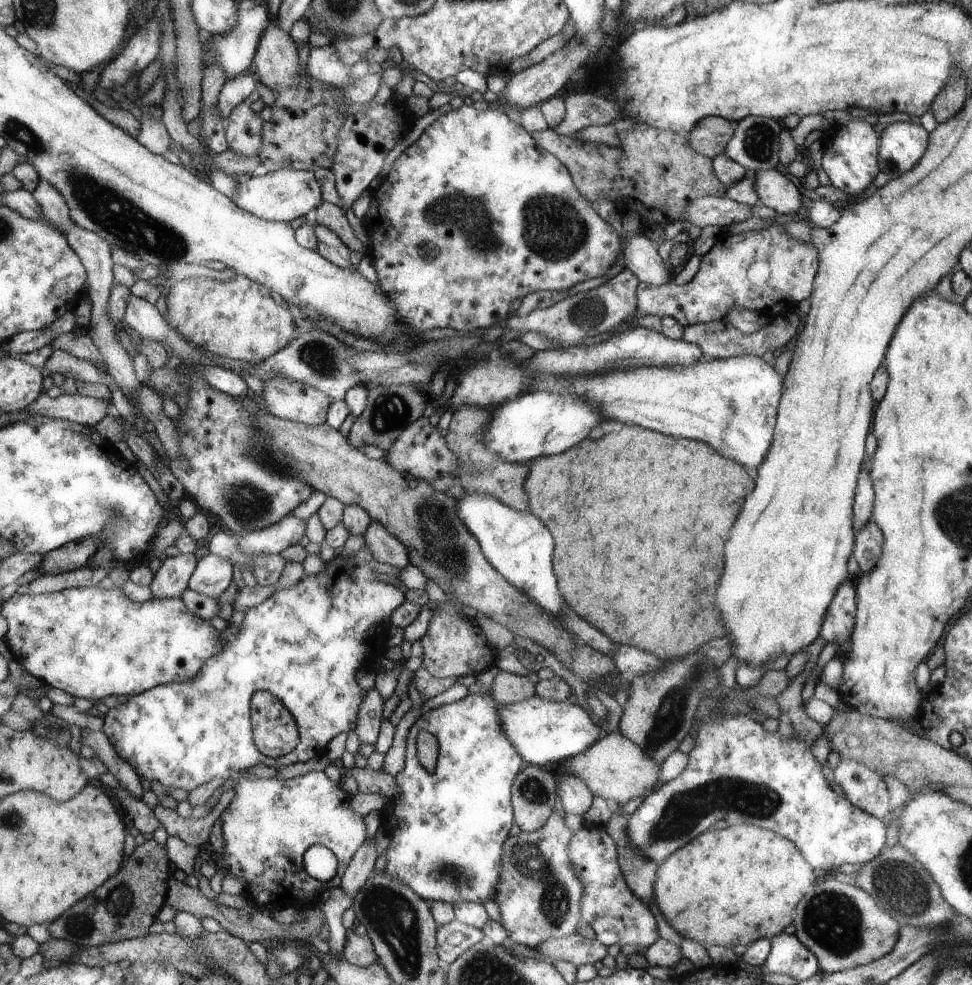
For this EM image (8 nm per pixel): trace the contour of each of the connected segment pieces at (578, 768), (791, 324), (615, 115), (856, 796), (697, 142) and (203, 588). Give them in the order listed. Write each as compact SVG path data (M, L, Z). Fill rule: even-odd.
M620 733L602 736L583 753L561 761L556 767L564 768L568 774L582 778L593 795L604 796L613 805L623 806L632 798L646 798L661 787L661 765L642 747Z
M788 310L786 314L773 316L769 324L764 328L746 334L732 325L728 325L724 320L712 321L707 323L696 323L684 327L683 338L686 342L695 343L703 350L704 357L707 359L727 359L737 356L756 356L762 358L766 352L779 353L796 334L798 334L800 318L795 310Z
M590 92L569 94L564 100L564 106L564 120L553 129L560 135L569 137L586 126L608 125L626 117L626 112L618 102L612 102Z
M842 760L833 770L834 781L842 788L846 798L860 810L883 820L894 815L890 806L890 795L884 777L868 766L854 760Z
M722 117L703 118L688 134L691 146L700 155L711 159L724 153L728 142L734 138L735 123Z
M202 552L189 578L188 589L217 600L233 581L232 567L230 560L210 552Z

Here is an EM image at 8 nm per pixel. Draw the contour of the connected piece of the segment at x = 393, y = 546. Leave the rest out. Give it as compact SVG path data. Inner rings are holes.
M371 522L363 535L366 548L371 550L374 560L390 564L399 570L404 570L410 564L410 556L404 544L380 522Z

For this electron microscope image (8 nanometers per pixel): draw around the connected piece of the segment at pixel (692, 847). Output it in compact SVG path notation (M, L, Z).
M730 825L725 829L709 829L693 838L687 845L682 846L670 854L662 864L656 868L656 878L654 878L654 901L659 908L662 916L680 934L684 939L690 939L702 946L721 946L731 949L733 946L743 944L750 945L753 941L759 939L771 939L778 936L788 924L792 924L794 920L794 908L803 900L803 896L807 894L807 890L811 888L816 880L816 874L812 870L812 865L807 861L807 858L799 850L799 847L792 842L791 839L782 838L779 834L774 834L769 830L764 830L752 825Z

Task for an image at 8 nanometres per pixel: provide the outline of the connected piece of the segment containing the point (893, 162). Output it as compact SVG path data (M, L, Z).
M897 121L882 128L881 133L880 170L891 179L900 178L902 170L912 170L930 144L931 134L913 121Z

